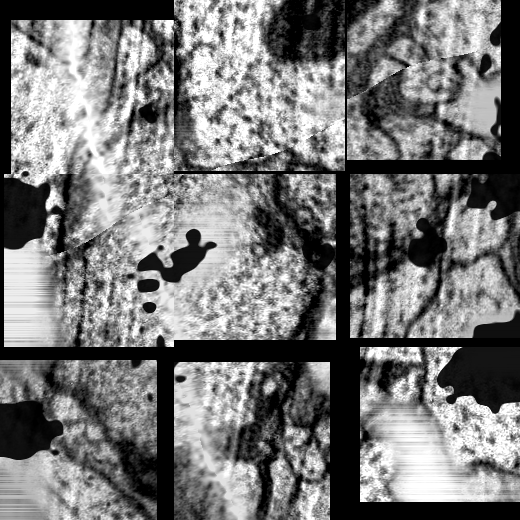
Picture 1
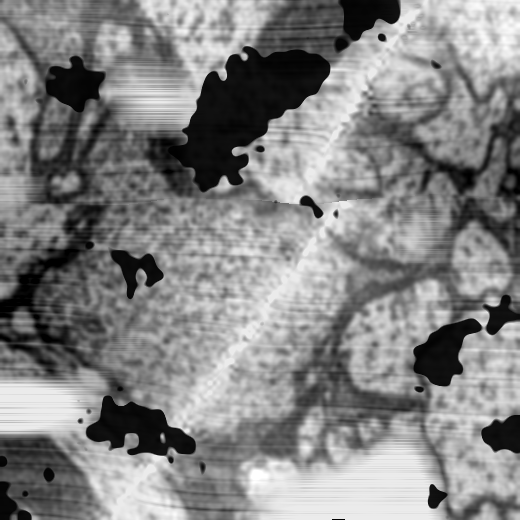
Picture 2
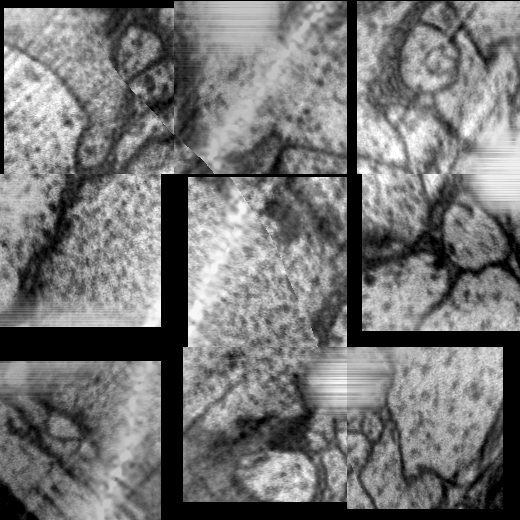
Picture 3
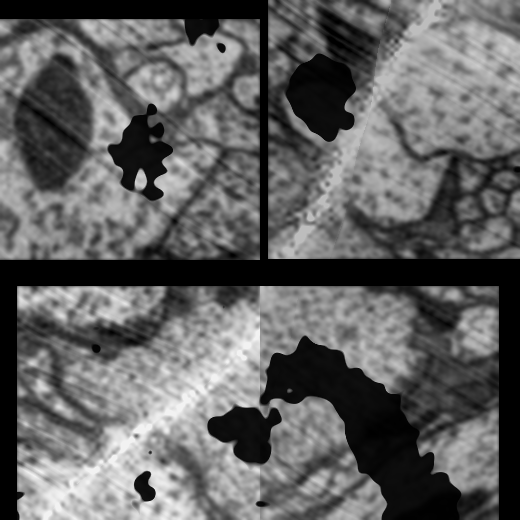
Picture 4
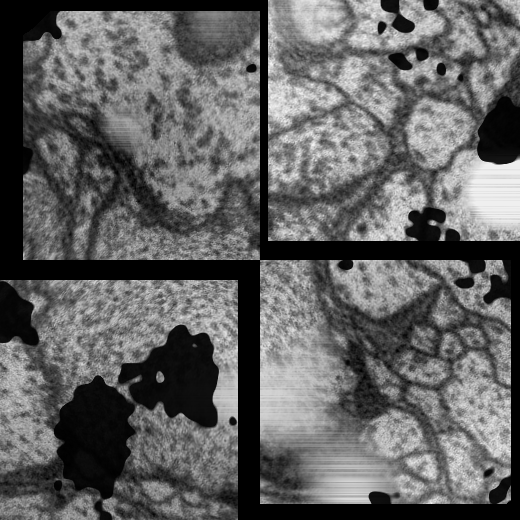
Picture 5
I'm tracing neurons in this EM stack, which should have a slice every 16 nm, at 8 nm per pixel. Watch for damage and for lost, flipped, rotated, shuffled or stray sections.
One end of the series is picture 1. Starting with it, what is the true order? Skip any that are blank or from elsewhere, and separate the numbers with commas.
1, 3, 5, 4, 2

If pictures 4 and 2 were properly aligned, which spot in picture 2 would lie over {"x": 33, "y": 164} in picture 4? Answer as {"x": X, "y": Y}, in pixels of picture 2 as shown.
{"x": 267, "y": 30}

